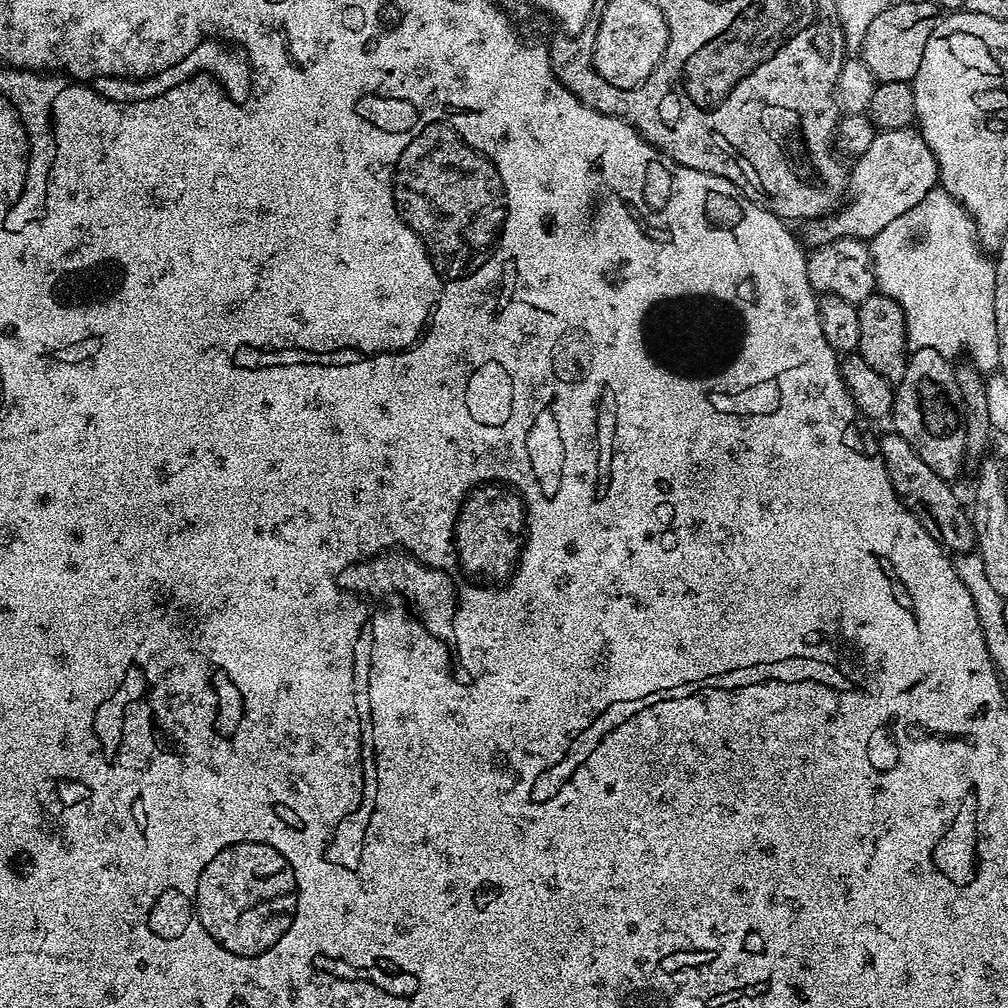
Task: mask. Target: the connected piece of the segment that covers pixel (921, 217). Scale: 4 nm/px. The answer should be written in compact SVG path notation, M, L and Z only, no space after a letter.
M942 187L932 188L929 194L922 202L918 202L914 209L902 214L880 230L875 237L868 242L869 252L871 254L872 267L875 270L875 280L877 291L886 297L894 298L902 306L904 321L907 326L907 342L905 347L911 352L917 352L922 349L932 349L938 351L944 357L955 358L960 352L965 351L969 354L969 361L981 372L990 374L999 369L1000 359L998 358L998 334L995 325L994 311L994 278L996 277L995 263L988 257L987 253L980 247L979 236L976 230L976 224L968 211L948 191Z

